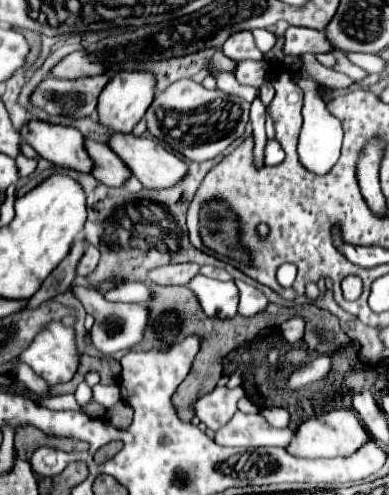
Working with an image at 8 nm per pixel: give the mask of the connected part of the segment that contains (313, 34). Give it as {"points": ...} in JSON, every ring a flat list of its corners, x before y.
{"points":[[288,27,284,33,284,55,302,57,304,53,336,53,324,31,306,27]]}

